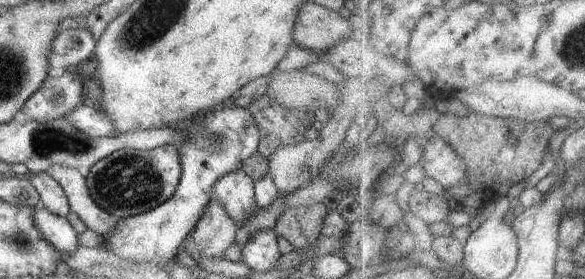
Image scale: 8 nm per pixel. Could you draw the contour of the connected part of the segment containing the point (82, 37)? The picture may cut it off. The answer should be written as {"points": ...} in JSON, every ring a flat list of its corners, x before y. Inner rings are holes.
{"points":[[64,26,49,48,47,60,50,67,71,70,73,66,93,57,96,42,89,30]]}

